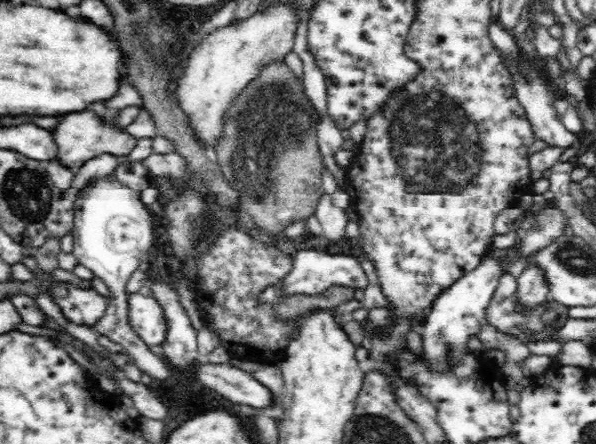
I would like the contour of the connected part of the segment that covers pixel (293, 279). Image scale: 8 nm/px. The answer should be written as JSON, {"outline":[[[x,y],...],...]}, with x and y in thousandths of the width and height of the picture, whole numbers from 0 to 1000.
{"outline":[[[505,563],[498,565],[492,583],[492,604],[488,615],[482,615],[478,628],[471,628],[471,637],[448,646],[435,664],[435,676],[465,682],[463,651],[475,644],[482,664],[492,662],[515,662],[532,664],[544,658],[545,651],[555,644],[576,644],[597,651],[609,651],[619,642],[616,631],[616,615],[606,599],[606,581],[597,574],[584,572],[549,572],[547,568],[534,568],[530,563]]]}

